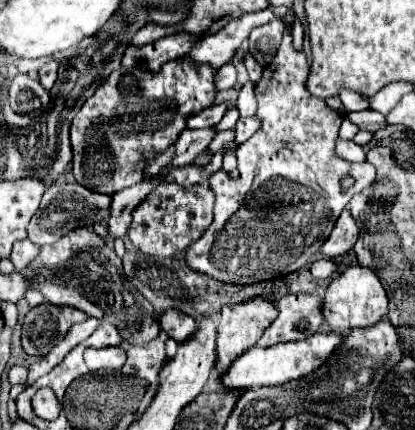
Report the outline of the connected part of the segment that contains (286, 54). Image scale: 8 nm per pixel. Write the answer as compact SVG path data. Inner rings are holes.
M292 28L284 30L284 40L274 56L272 64L262 70L262 78L256 82L254 94L258 102L258 132L238 146L238 170L240 178L230 180L224 172L218 172L210 178L214 192L214 220L202 232L202 236L192 242L186 250L186 264L202 274L208 274L214 280L224 284L256 284L286 276L296 272L312 262L320 252L322 244L328 240L340 212L350 202L350 198L370 186L376 180L376 170L372 164L352 164L340 158L334 148L338 140L338 128L342 124L342 114L326 106L322 98L316 98L306 92L308 78L306 54L298 52L292 44ZM344 174L352 174L356 184L344 194L340 190L340 180Z

